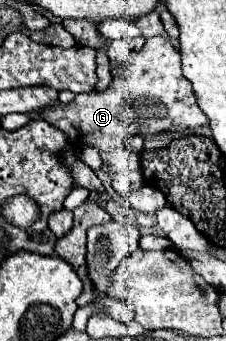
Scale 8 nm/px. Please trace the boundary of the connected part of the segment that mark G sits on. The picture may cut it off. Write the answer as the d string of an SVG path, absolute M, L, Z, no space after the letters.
M167 34L161 36L153 36L147 38L141 52L131 58L123 66L119 66L119 76L115 76L109 84L109 88L105 92L89 92L89 94L77 94L75 100L71 104L55 104L51 108L45 108L41 112L41 118L45 122L49 122L51 126L63 130L73 148L79 148L83 144L95 146L99 152L103 150L113 150L117 146L125 146L125 140L133 134L139 136L147 136L147 134L155 134L155 132L163 132L163 130L189 130L189 128L197 128L201 124L207 124L207 116L203 114L203 110L197 104L193 86L187 82L187 78L181 72L181 54L175 42L171 42L171 38Z

